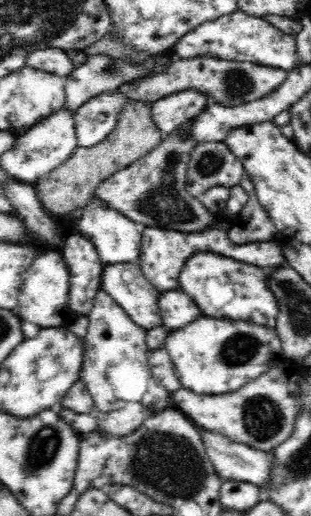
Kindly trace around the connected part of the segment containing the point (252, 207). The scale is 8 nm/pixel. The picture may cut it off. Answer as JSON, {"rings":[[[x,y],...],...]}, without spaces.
{"rings":[[[245,178],[241,185],[249,190],[250,198],[241,213],[229,219],[227,232],[230,240],[239,245],[271,241],[276,234],[275,224],[260,204],[250,182]]]}

